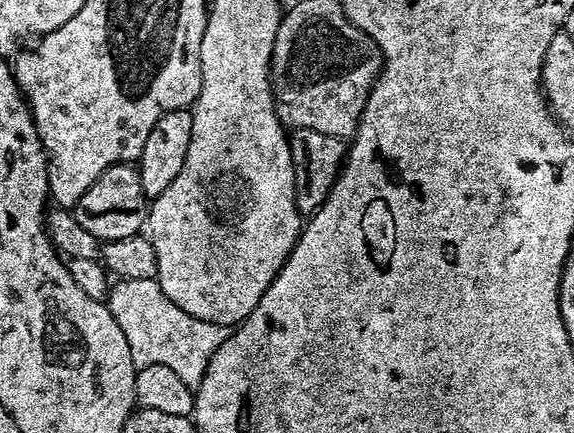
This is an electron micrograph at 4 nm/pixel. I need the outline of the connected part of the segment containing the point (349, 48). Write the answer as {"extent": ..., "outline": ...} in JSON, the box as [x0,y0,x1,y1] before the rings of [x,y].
{"extent":[271,18,383,140],"outline":[[[305,18],[301,26],[295,30],[283,30],[282,22],[277,29],[273,45],[271,63],[271,85],[277,108],[277,119],[282,126],[298,130],[311,128],[315,132],[327,132],[327,136],[335,136],[342,140],[352,139],[361,122],[361,113],[365,101],[369,98],[371,88],[381,75],[383,59],[381,49],[371,40],[373,52],[363,52],[365,44],[359,44],[355,38],[347,38],[341,28],[331,24],[325,18]]]}

